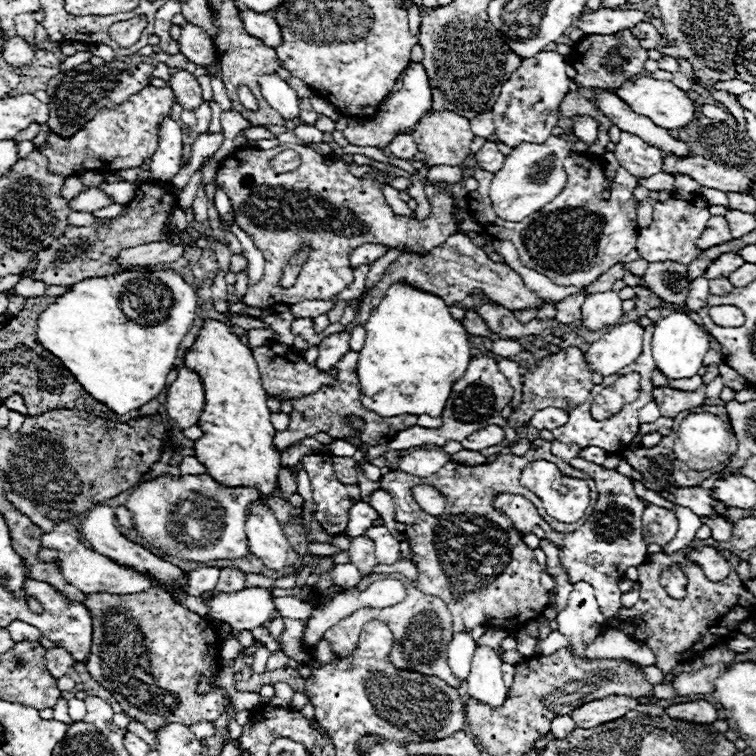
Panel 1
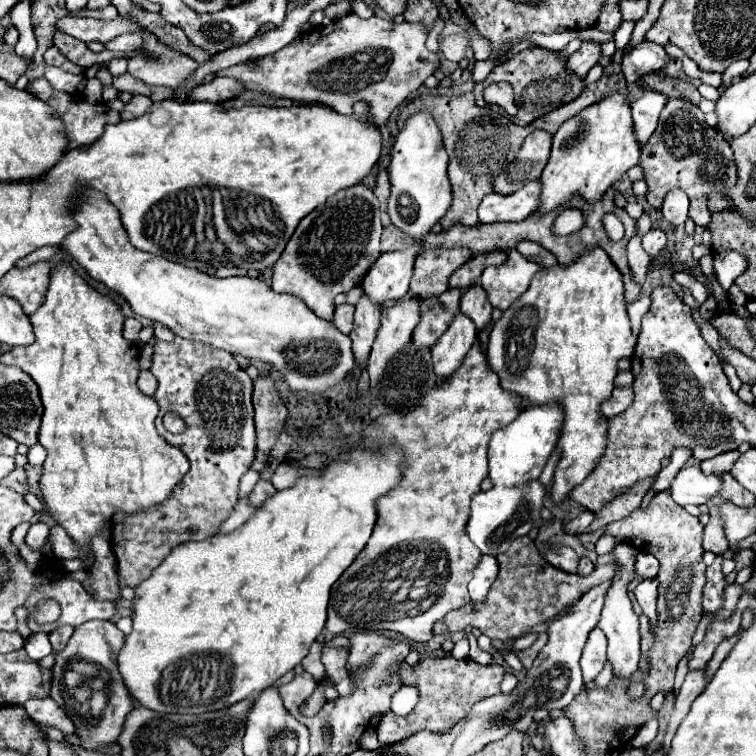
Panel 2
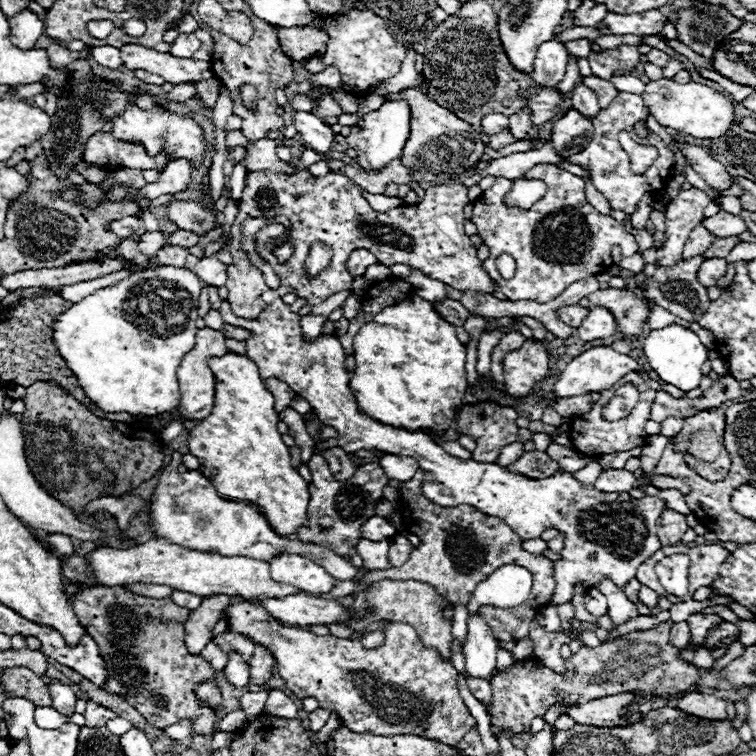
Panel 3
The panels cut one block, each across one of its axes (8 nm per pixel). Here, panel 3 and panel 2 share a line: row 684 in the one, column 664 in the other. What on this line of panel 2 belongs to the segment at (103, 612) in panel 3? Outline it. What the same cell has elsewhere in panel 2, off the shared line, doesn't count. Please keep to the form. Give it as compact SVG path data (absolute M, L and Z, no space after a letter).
M670 98L666 102L656 132L642 148L640 166L644 168L644 180L648 184L646 200L650 206L660 208L664 194L670 188L682 188L690 194L690 218L698 226L706 226L710 222L708 196L712 192L726 192L736 184L736 164L730 144L704 122L704 114L698 106L682 98Z

